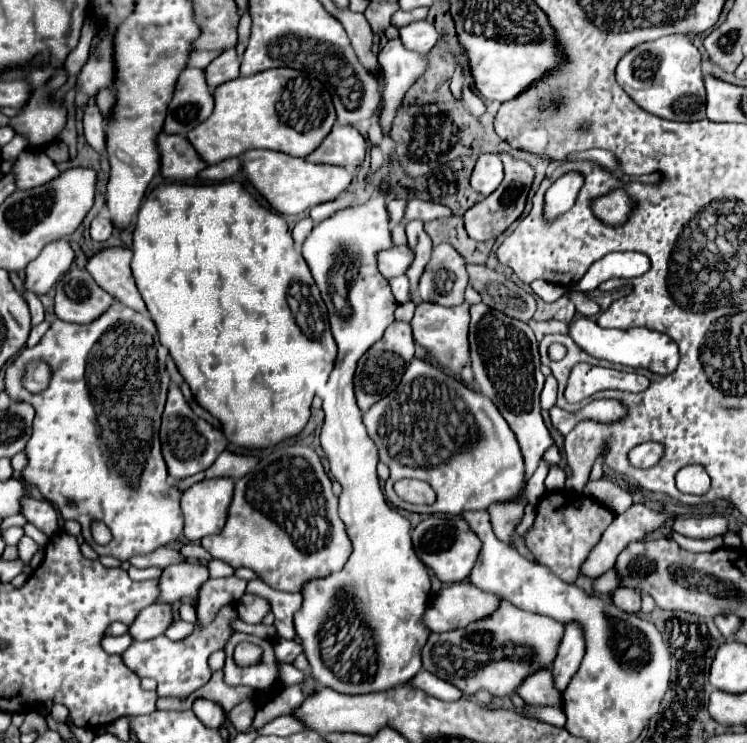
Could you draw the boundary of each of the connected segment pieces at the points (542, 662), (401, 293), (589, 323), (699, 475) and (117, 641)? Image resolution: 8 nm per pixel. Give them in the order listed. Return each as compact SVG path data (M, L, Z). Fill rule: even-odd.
M510 601L500 603L494 615L474 621L464 629L432 633L422 649L422 667L436 677L456 685L464 695L486 689L492 695L512 695L522 679L554 661L564 625L546 615L520 611Z
M404 275L390 279L390 287L392 287L392 295L396 297L398 303L410 301L410 295L408 295L408 279Z
M580 317L578 321L570 323L570 337L588 355L592 355L596 359L606 359L610 363L620 363L620 365L628 365L628 367L642 367L642 369L648 369L648 371L660 373L660 375L672 373L678 365L676 343L668 335L658 333L658 331L650 331L650 329L626 329L626 331L602 329L602 327L598 327L598 323L594 319Z
M702 465L682 467L676 474L676 487L688 495L702 495L710 489L710 477Z
M126 633L126 635L120 635L120 637L104 637L102 639L102 647L106 653L124 653L132 643L132 637Z

